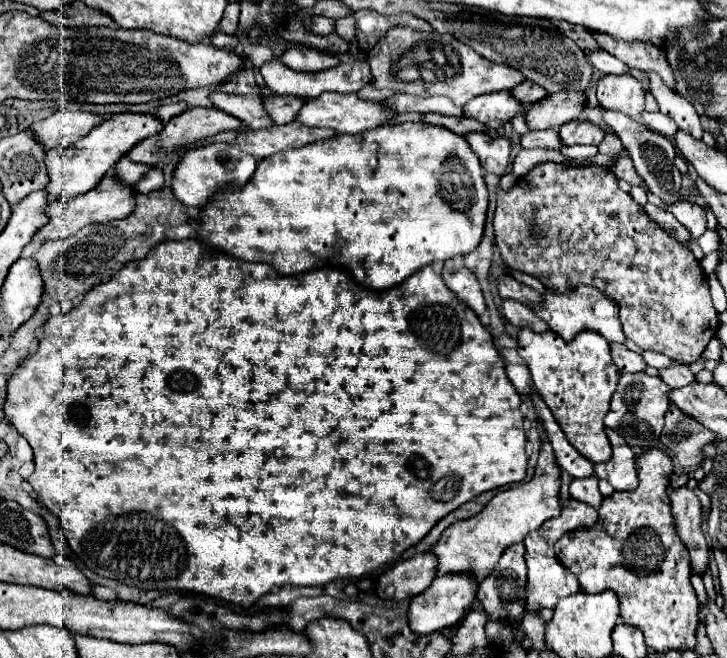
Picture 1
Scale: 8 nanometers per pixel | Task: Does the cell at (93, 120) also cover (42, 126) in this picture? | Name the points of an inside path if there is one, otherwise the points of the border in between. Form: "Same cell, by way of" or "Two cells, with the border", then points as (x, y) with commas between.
Same cell, by way of (68, 121)

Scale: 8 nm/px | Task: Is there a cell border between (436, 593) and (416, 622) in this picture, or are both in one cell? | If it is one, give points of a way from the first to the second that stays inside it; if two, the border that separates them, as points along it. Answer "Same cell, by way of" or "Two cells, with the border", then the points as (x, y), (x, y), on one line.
Same cell, by way of (431, 606)

